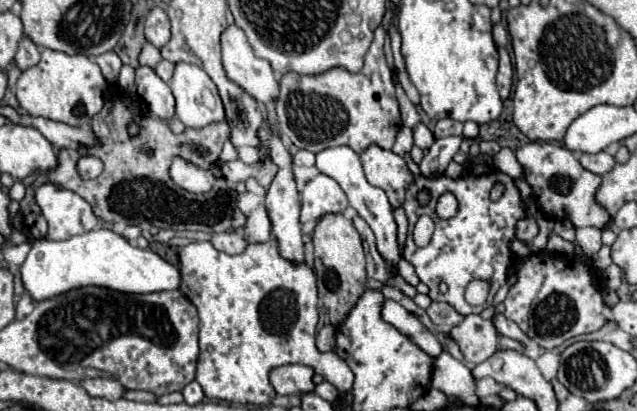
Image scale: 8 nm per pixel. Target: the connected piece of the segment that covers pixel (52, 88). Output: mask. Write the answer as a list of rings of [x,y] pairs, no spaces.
[[[42,49],[40,55],[40,63],[26,69],[16,83],[16,99],[20,107],[36,117],[46,117],[72,127],[88,127],[88,121],[104,103],[104,91],[108,87],[100,67],[88,57],[66,55],[52,49]]]

